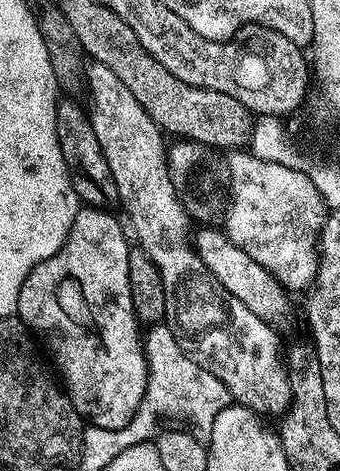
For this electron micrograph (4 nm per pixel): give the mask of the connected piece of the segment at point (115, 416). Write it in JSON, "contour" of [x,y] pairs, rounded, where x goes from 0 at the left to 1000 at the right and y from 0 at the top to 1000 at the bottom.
{"contour":[[[303,439],[235,442],[232,454],[215,465],[215,482],[203,482],[203,499],[168,533],[168,541],[109,558],[109,567],[97,567],[97,575],[85,575],[74,601],[62,601],[62,626],[50,635],[56,679],[79,692],[82,701],[100,703],[106,709],[112,709],[109,705],[126,707],[126,724],[138,730],[138,741],[150,747],[165,779],[174,781],[171,798],[179,803],[179,817],[197,845],[215,856],[215,864],[247,896],[285,909],[350,911],[368,907],[403,877],[429,830],[432,758],[424,749],[424,718],[415,713],[415,684],[391,660],[391,626],[379,618],[379,533],[388,522],[374,514],[371,499],[362,497],[365,471],[353,469],[326,454],[326,448]]]}

